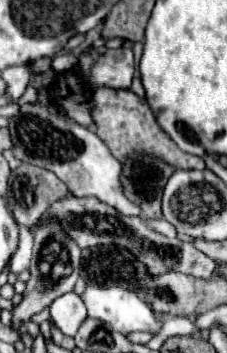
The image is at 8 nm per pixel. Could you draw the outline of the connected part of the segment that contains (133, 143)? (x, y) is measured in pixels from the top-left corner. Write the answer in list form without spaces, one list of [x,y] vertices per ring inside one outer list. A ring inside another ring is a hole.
[[[100,86],[94,90],[94,110],[92,110],[92,118],[98,126],[96,134],[98,138],[108,146],[108,150],[112,152],[114,158],[124,160],[124,156],[132,150],[144,150],[146,154],[156,154],[162,156],[168,164],[176,166],[176,168],[184,168],[184,170],[204,170],[204,160],[200,160],[198,156],[192,156],[184,150],[180,150],[176,146],[176,142],[166,136],[162,132],[162,128],[158,126],[150,106],[138,98],[132,90],[116,90],[116,88],[108,88],[108,86]]]

